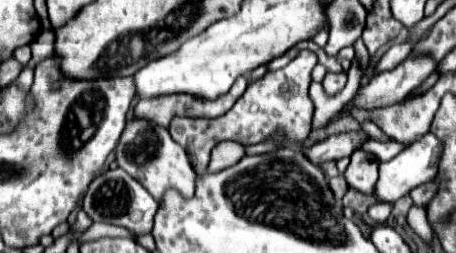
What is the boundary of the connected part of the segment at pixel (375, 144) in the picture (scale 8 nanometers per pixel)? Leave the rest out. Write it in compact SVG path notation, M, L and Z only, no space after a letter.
M369 141L369 143L365 143L365 147L363 147L363 151L373 151L381 161L389 161L389 159L393 159L397 153L401 153L401 149L403 149L403 145L399 145L399 143L393 143L393 141Z

